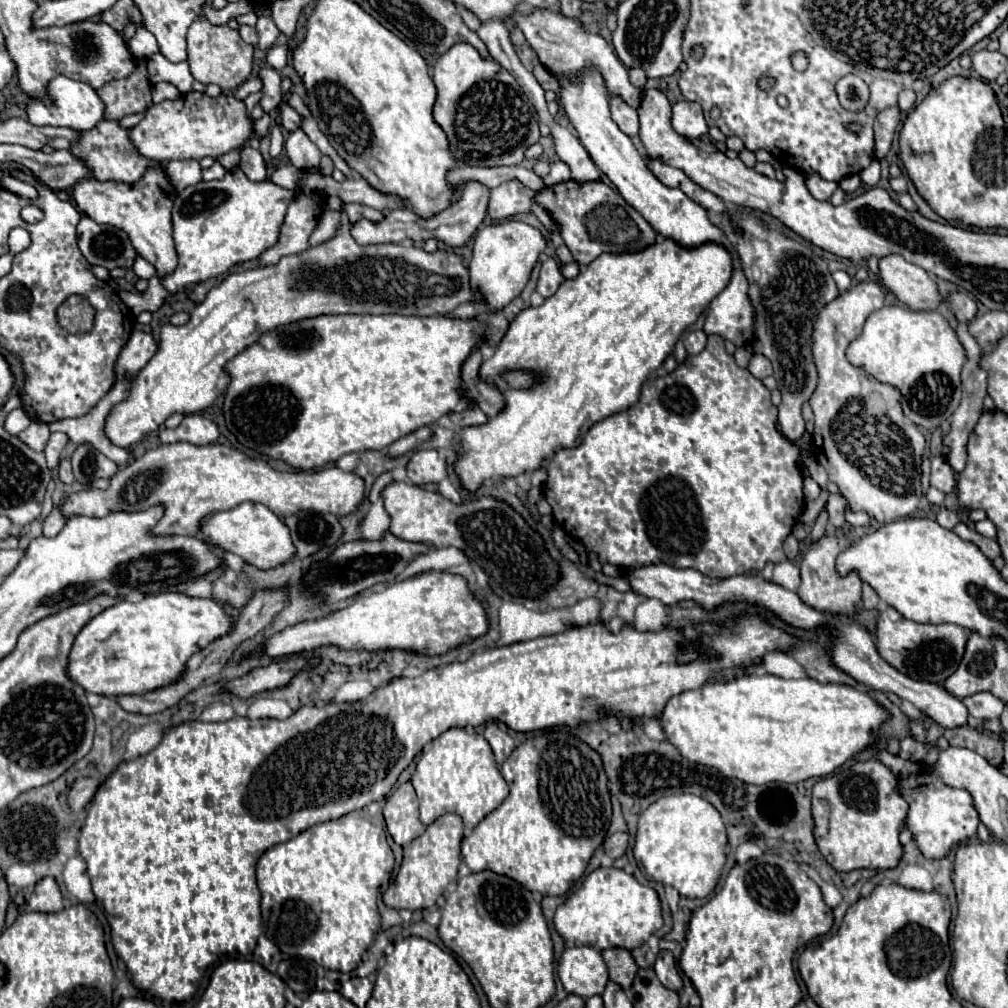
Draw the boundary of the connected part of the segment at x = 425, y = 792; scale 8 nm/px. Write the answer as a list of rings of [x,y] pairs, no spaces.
[[[450,728],[434,738],[421,753],[411,783],[420,800],[420,820],[424,824],[432,824],[438,816],[454,812],[464,820],[466,828],[474,828],[508,796],[508,784],[498,770],[492,748],[480,734]]]

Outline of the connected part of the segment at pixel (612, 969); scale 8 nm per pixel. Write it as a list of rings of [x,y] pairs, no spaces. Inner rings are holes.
[[[608,948],[608,950],[602,950],[602,956],[604,956],[604,962],[608,966],[610,980],[620,984],[624,990],[628,990],[634,976],[636,976],[636,972],[638,972],[638,964],[632,960],[630,950],[626,950],[626,948]]]

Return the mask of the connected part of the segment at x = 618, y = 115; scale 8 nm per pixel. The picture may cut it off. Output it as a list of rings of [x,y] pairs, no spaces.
[[[610,98],[609,105],[612,120],[618,124],[618,128],[630,138],[638,136],[638,112],[620,98]]]

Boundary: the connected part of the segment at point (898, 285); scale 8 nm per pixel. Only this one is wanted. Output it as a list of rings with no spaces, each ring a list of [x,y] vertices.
[[[900,254],[880,258],[880,280],[896,294],[896,298],[908,304],[912,310],[936,310],[942,296],[936,280],[916,264],[906,262]]]

